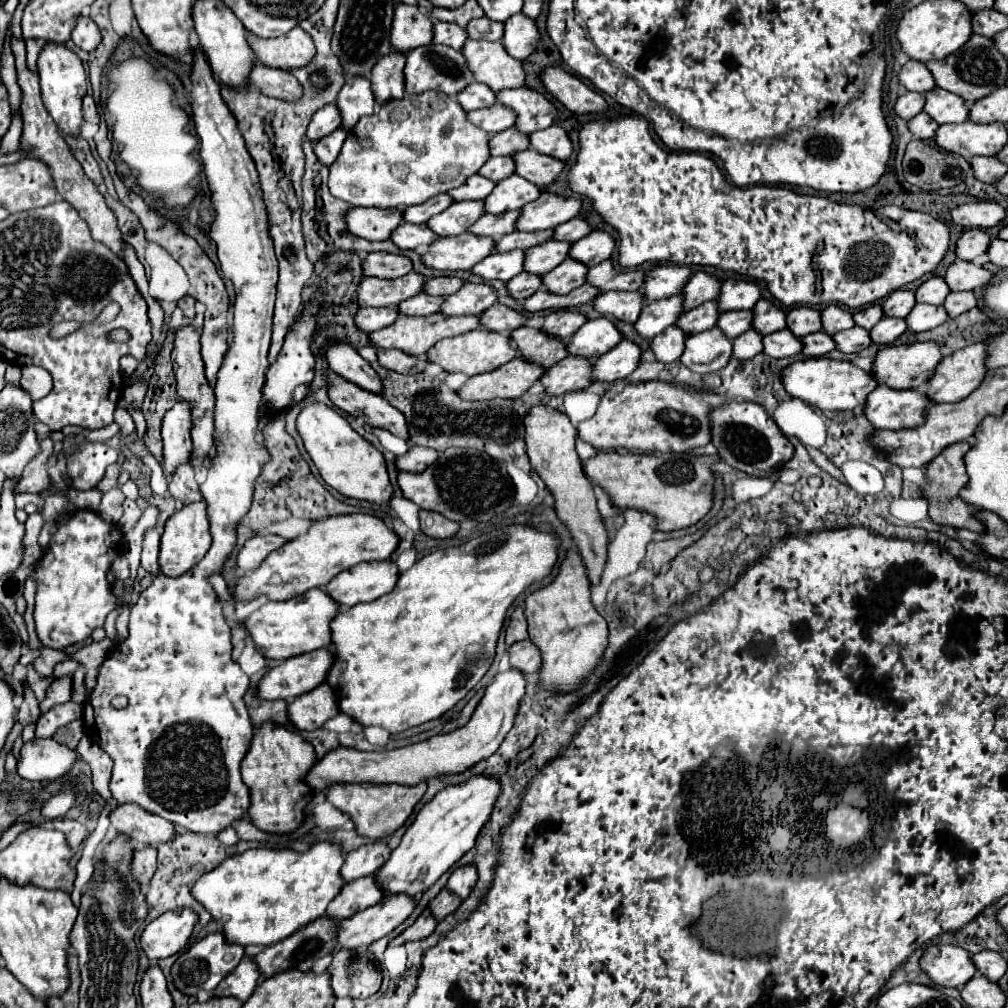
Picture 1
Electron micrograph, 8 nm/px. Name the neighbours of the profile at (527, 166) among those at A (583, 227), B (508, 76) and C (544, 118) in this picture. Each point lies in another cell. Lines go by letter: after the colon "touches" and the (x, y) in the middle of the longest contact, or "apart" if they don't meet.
A: apart
B: apart
C: apart

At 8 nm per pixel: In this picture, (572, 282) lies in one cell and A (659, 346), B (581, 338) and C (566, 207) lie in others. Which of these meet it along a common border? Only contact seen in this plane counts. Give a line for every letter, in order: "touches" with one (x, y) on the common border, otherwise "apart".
A: apart
B: apart
C: apart

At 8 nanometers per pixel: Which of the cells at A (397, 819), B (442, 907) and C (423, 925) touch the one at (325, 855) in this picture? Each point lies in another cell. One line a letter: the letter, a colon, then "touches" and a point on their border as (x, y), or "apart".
A: apart
B: apart
C: apart

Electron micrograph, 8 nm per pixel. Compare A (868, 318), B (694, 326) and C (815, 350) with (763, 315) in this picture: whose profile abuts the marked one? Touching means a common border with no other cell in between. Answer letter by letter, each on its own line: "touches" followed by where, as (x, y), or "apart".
A: apart
B: apart
C: apart

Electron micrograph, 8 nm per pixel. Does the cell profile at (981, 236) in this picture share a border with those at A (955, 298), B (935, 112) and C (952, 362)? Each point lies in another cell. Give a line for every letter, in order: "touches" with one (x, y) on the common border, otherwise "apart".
A: apart
B: apart
C: apart

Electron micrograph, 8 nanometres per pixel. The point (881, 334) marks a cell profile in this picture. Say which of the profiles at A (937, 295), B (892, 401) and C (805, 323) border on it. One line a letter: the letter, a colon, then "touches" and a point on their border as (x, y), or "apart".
A: apart
B: apart
C: apart

